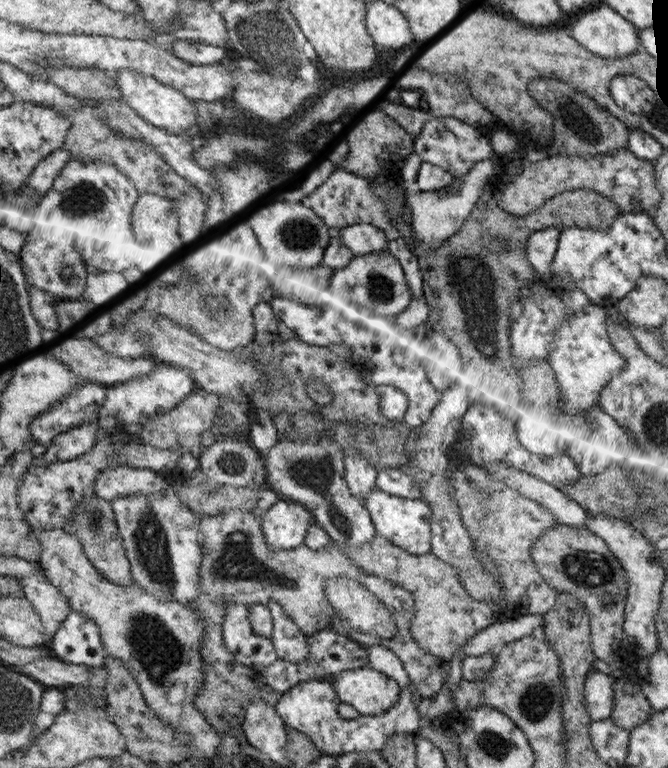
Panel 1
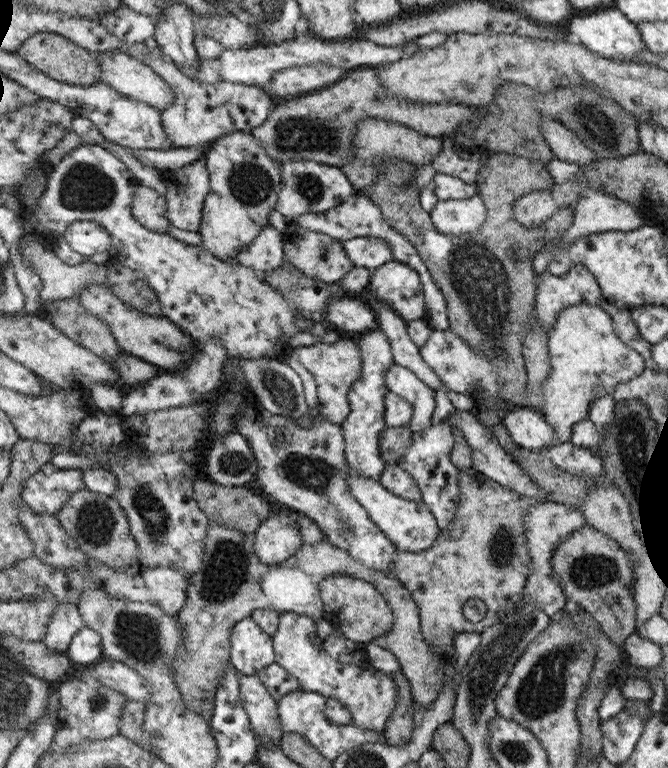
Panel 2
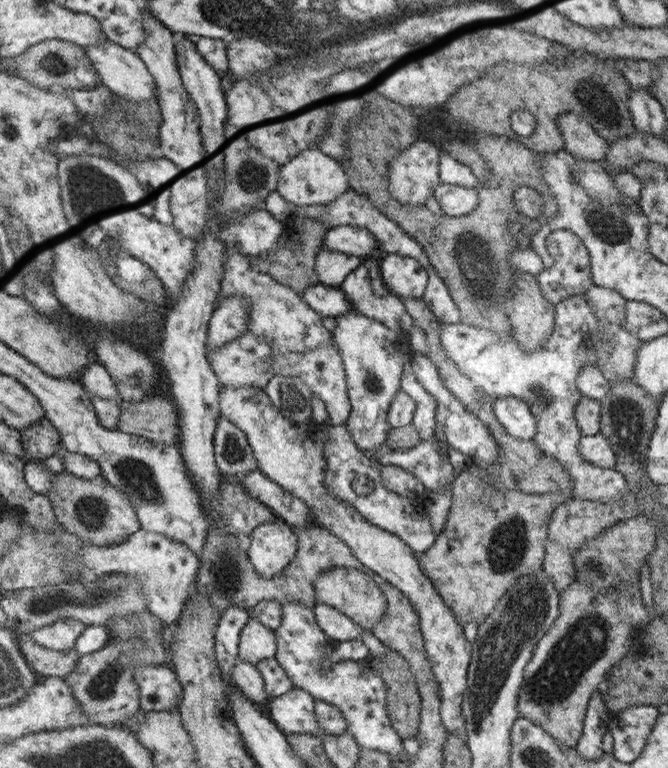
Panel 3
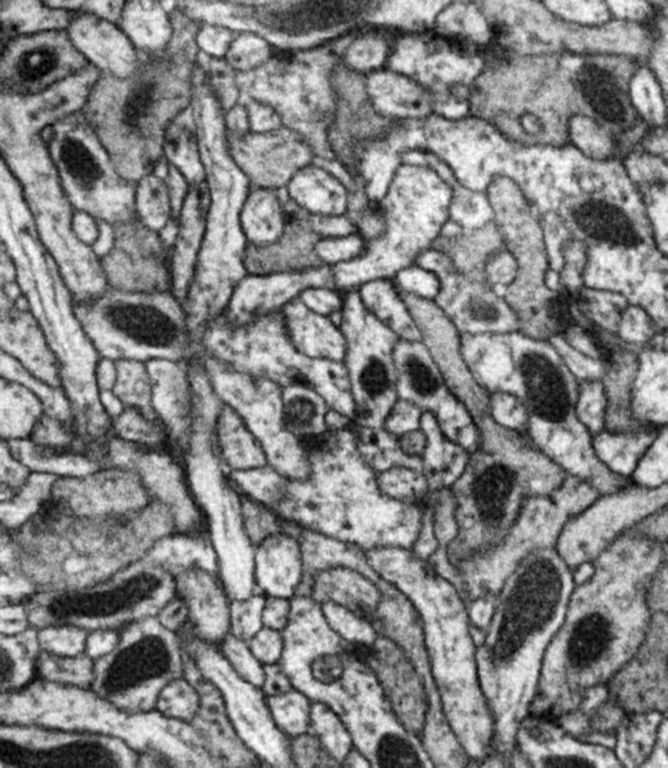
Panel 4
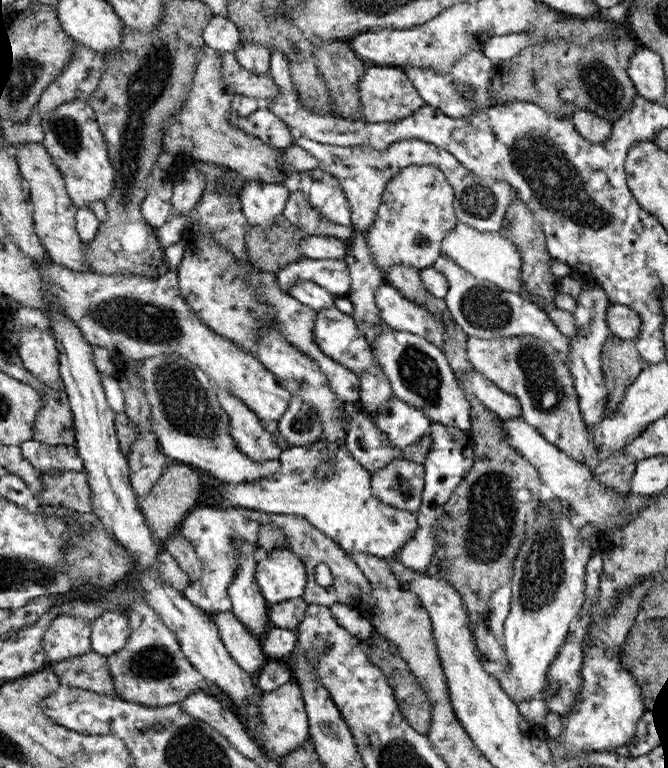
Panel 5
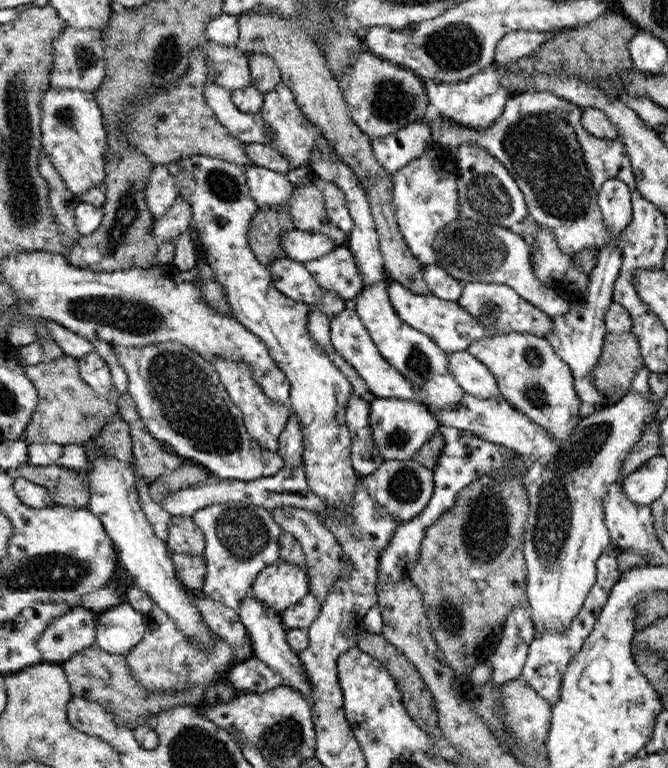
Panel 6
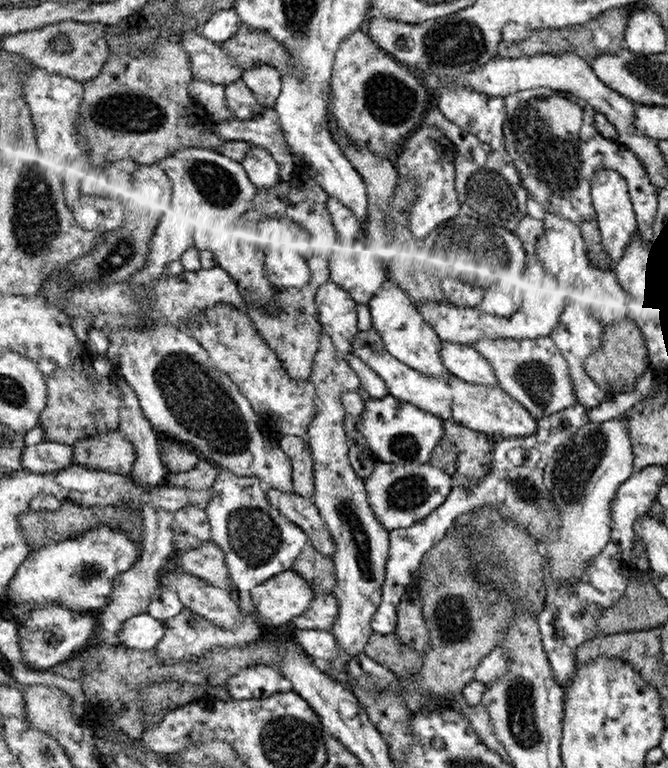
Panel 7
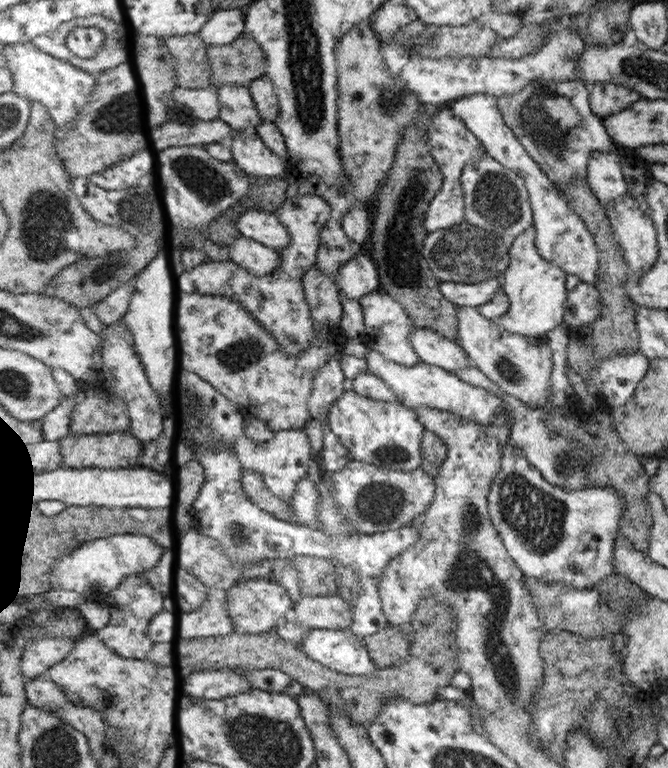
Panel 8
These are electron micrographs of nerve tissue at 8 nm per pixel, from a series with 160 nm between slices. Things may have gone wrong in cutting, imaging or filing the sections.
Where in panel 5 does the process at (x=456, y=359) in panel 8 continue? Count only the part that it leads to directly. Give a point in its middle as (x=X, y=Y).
(x=506, y=406)

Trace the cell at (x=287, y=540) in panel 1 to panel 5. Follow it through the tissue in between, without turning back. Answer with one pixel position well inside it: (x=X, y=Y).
(x=281, y=575)

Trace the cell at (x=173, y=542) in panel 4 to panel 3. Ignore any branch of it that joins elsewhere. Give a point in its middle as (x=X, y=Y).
(x=165, y=570)

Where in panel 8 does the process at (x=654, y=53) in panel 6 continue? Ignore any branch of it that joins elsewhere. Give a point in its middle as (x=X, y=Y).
(x=649, y=22)

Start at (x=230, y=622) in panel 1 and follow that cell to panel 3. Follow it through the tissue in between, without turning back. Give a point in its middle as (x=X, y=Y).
(x=257, y=642)

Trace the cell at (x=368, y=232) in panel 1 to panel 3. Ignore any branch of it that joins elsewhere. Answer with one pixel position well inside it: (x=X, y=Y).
(x=350, y=239)

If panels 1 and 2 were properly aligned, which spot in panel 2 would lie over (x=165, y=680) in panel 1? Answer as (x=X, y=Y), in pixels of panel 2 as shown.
(x=164, y=683)

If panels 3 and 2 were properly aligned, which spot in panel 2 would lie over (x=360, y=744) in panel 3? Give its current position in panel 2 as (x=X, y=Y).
(x=361, y=745)

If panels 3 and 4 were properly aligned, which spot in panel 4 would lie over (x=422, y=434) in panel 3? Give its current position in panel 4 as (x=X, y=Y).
(x=424, y=437)

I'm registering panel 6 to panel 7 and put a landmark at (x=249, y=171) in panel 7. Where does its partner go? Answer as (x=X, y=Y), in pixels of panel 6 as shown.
(x=255, y=172)

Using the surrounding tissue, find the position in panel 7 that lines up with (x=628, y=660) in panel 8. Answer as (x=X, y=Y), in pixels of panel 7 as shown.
(x=639, y=660)

